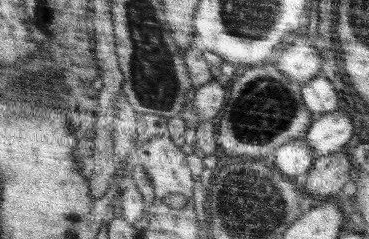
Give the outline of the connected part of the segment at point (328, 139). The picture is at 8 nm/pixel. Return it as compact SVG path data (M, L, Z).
M335 111L335 113L324 113L322 117L314 119L313 125L303 138L318 159L340 151L352 135L351 119L345 113Z

